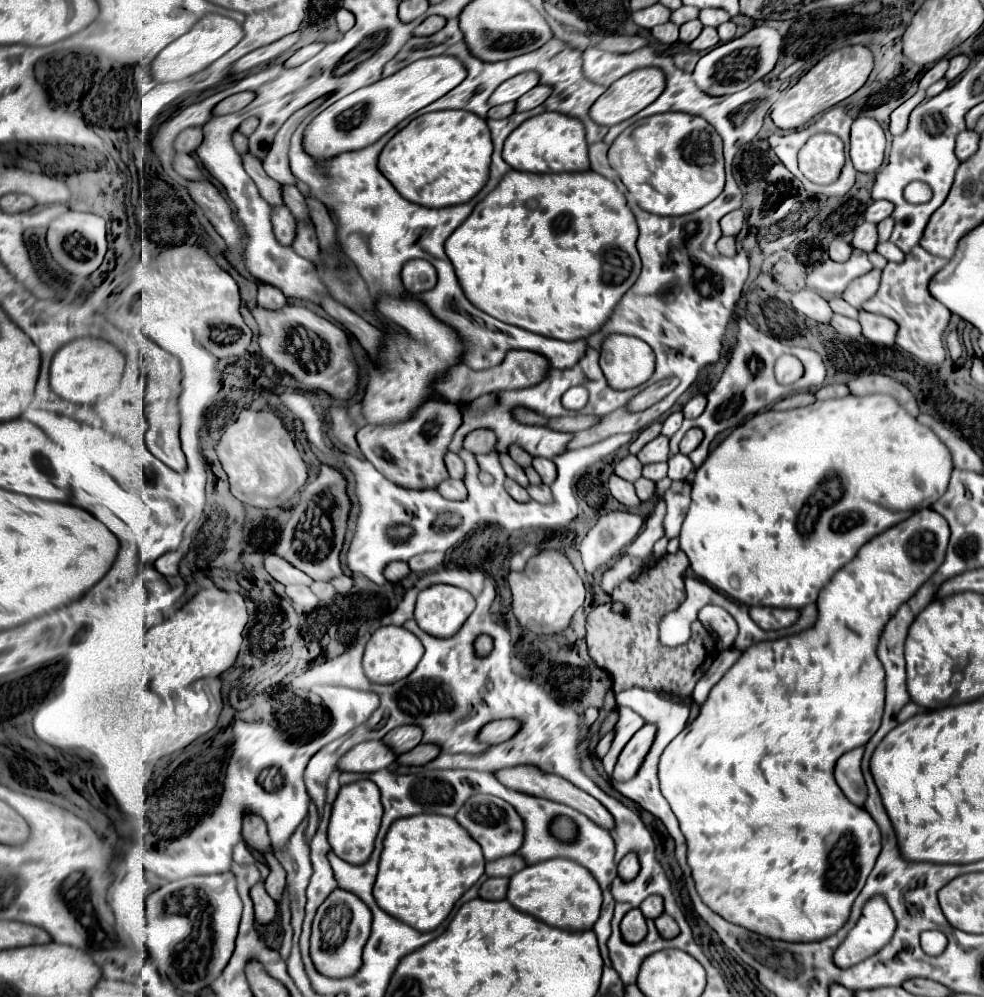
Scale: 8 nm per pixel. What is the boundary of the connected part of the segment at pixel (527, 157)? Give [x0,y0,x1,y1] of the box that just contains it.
[502,111,590,173]

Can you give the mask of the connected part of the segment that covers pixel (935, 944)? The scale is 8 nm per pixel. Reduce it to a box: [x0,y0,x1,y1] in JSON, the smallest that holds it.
[920,931,948,955]

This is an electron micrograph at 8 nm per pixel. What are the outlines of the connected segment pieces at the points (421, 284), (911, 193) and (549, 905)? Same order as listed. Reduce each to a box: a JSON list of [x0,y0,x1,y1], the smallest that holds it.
[[402,259,436,293],[904,181,932,205],[506,859,602,931]]

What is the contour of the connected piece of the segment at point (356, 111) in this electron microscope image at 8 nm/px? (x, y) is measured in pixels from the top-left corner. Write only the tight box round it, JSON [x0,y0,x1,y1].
[304,55,466,159]

